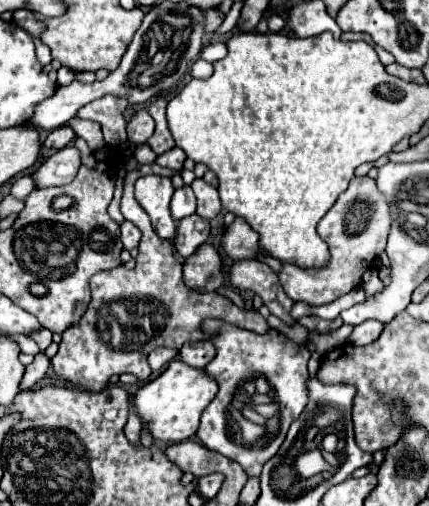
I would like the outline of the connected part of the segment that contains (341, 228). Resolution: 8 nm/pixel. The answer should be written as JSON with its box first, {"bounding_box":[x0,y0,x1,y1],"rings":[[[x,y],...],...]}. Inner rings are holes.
{"bounding_box":[277,177,391,305],"rings":[[[353,177],[347,191],[339,195],[339,199],[329,209],[325,219],[321,219],[317,225],[317,233],[329,245],[329,253],[331,253],[327,267],[301,269],[293,263],[281,263],[283,267],[281,267],[281,273],[277,273],[277,275],[281,279],[285,293],[293,301],[307,301],[311,305],[327,305],[327,303],[339,299],[341,295],[349,293],[351,289],[359,287],[361,275],[379,259],[381,251],[385,249],[389,225],[391,225],[389,205],[387,205],[385,197],[379,193],[375,181],[371,177]],[[355,201],[367,201],[367,205],[371,205],[371,217],[367,217],[367,229],[363,229],[363,233],[347,233],[347,209],[351,209],[351,205],[355,205]]]}

